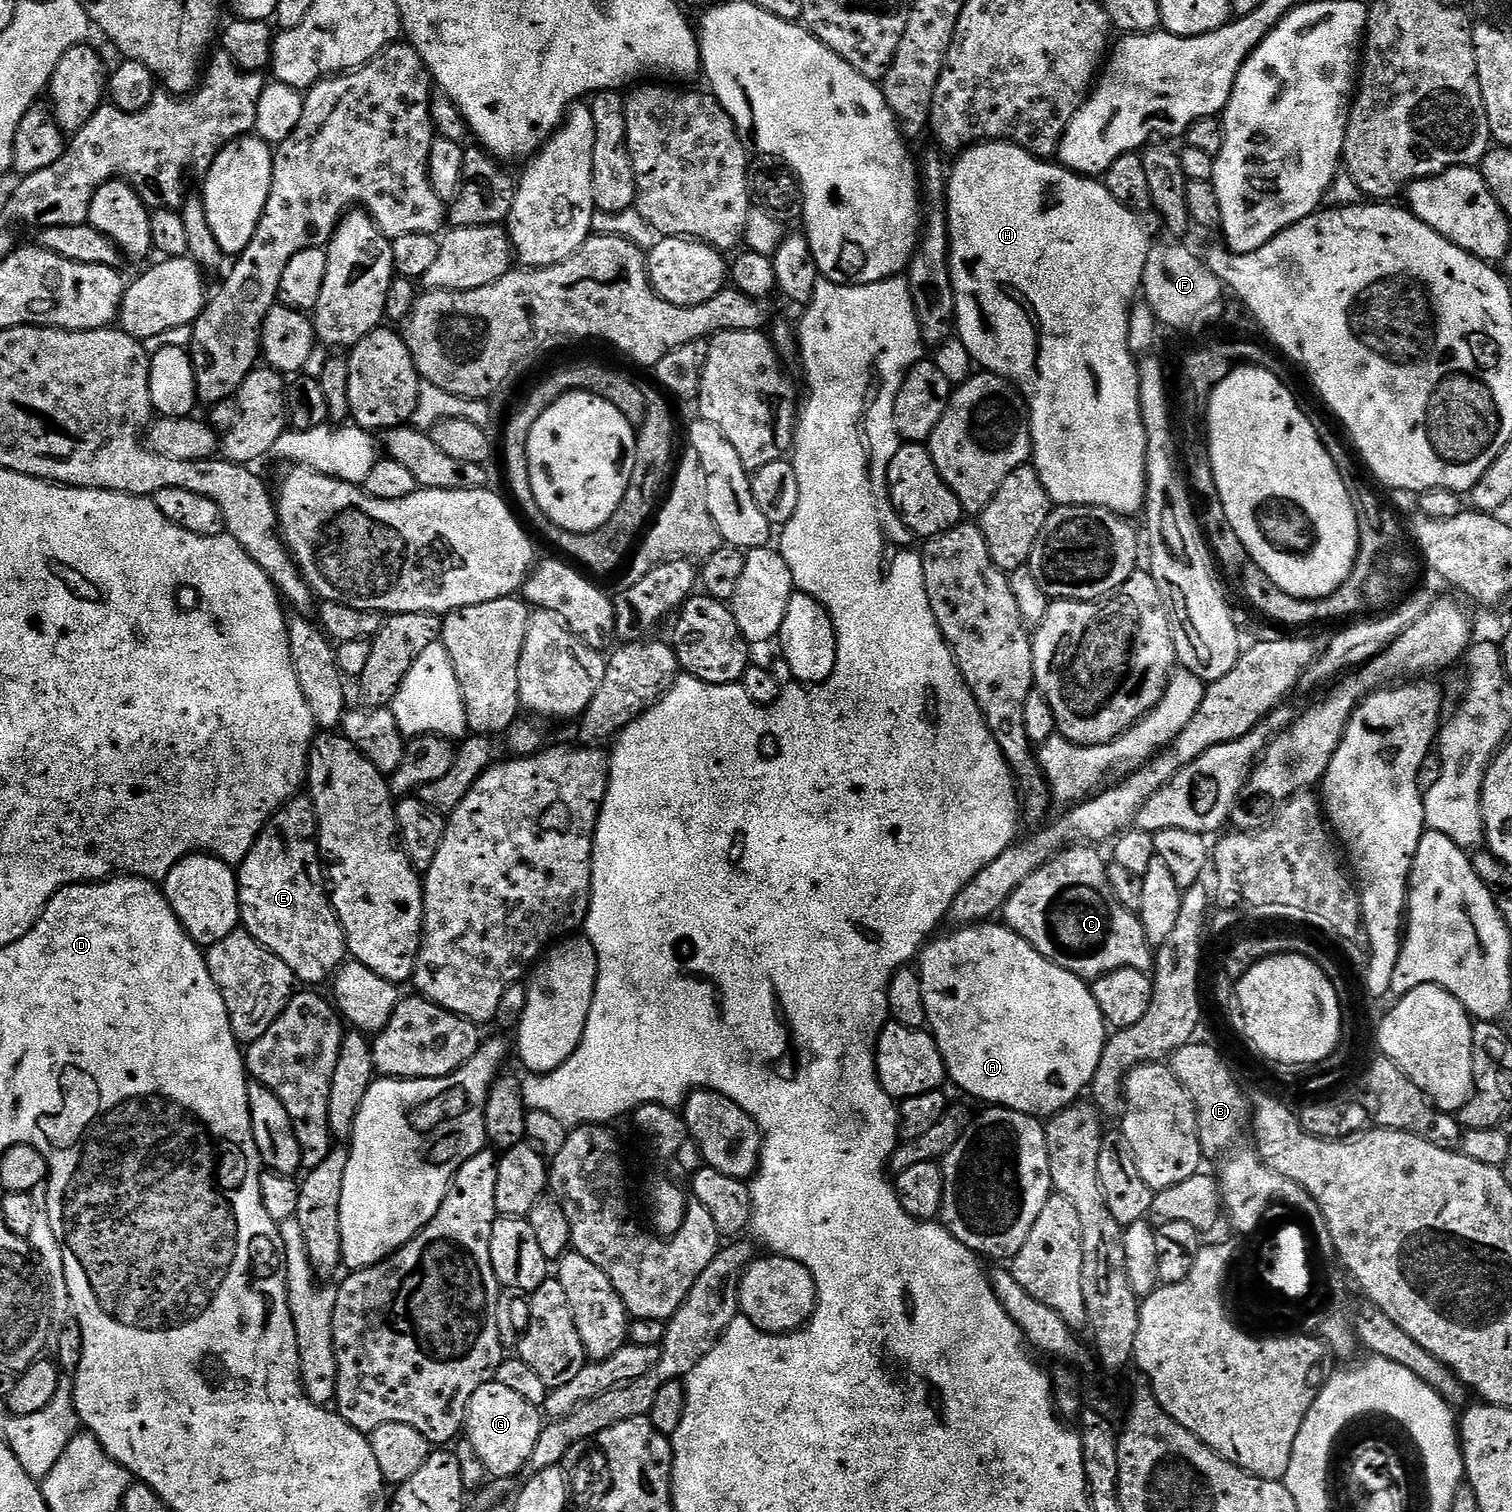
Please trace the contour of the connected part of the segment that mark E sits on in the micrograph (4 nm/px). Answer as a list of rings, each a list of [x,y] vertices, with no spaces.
[[[297,794],[268,819],[268,825],[261,830],[260,837],[239,865],[237,873],[243,929],[264,948],[282,958],[297,981],[308,982],[310,986],[316,986],[316,983],[325,979],[326,982],[347,957],[344,928],[333,910],[326,876],[322,874],[324,866],[315,835],[316,811],[312,801],[307,795]]]

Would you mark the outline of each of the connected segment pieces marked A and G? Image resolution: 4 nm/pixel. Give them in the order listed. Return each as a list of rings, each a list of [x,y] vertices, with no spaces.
[[[977,922],[967,926],[957,927],[956,932],[944,936],[941,940],[933,939],[925,943],[918,956],[918,971],[922,982],[922,1002],[926,1002],[926,1014],[928,1015],[927,1027],[936,1038],[936,1045],[944,1059],[944,1070],[949,1081],[952,1080],[968,1096],[976,1100],[985,1100],[988,1106],[999,1106],[1018,1110],[1027,1116],[1037,1118],[1051,1118],[1064,1108],[1085,1095],[1086,1089],[1091,1085],[1094,1074],[1098,1070],[1098,1062],[1102,1058],[1104,1042],[1108,1039],[1110,1032],[1106,1027],[1106,1021],[1102,1010],[1098,1010],[1098,1002],[1094,1002],[1094,994],[1091,987],[1073,972],[1067,972],[1054,960],[1047,960],[1034,946],[1030,946],[1011,928],[1003,923]]]
[[[493,1382],[474,1390],[464,1415],[462,1432],[470,1445],[474,1446],[489,1477],[513,1478],[527,1469],[530,1454],[534,1454],[534,1445],[544,1426],[541,1409],[537,1405],[526,1402],[526,1398],[507,1386]]]

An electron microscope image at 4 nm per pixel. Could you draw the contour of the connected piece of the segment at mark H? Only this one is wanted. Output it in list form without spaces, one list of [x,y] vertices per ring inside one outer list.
[[[990,140],[972,145],[955,157],[956,165],[946,176],[946,211],[948,214],[948,265],[956,303],[955,335],[970,350],[973,361],[983,371],[1007,380],[1020,393],[1028,414],[1032,435],[1032,458],[1036,472],[1046,486],[1048,497],[1056,506],[1091,506],[1108,508],[1128,518],[1144,507],[1144,463],[1146,462],[1146,426],[1142,426],[1137,357],[1128,347],[1128,314],[1144,282],[1148,251],[1154,246],[1152,232],[1161,231],[1159,219],[1147,224],[1139,211],[1120,204],[1105,190],[1099,179],[1080,175],[1047,159],[1031,156],[1017,144]]]

